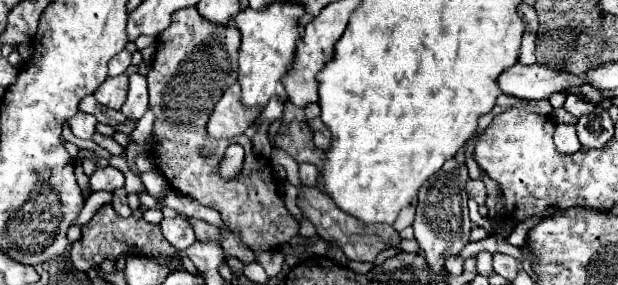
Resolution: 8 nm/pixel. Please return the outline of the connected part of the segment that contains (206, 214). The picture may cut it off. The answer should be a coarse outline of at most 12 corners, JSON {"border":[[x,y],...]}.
{"border":[[170,191],[163,205],[186,217],[224,227],[219,212]]}

